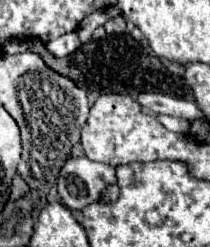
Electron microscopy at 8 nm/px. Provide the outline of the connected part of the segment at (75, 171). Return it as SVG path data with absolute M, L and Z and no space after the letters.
M69 158L61 172L59 172L59 178L57 178L57 192L59 192L59 198L61 202L67 206L67 208L77 208L77 210L83 210L87 204L93 204L99 200L103 188L107 184L113 184L115 182L115 168L109 166L109 164L101 164L101 162L93 162L89 158Z

